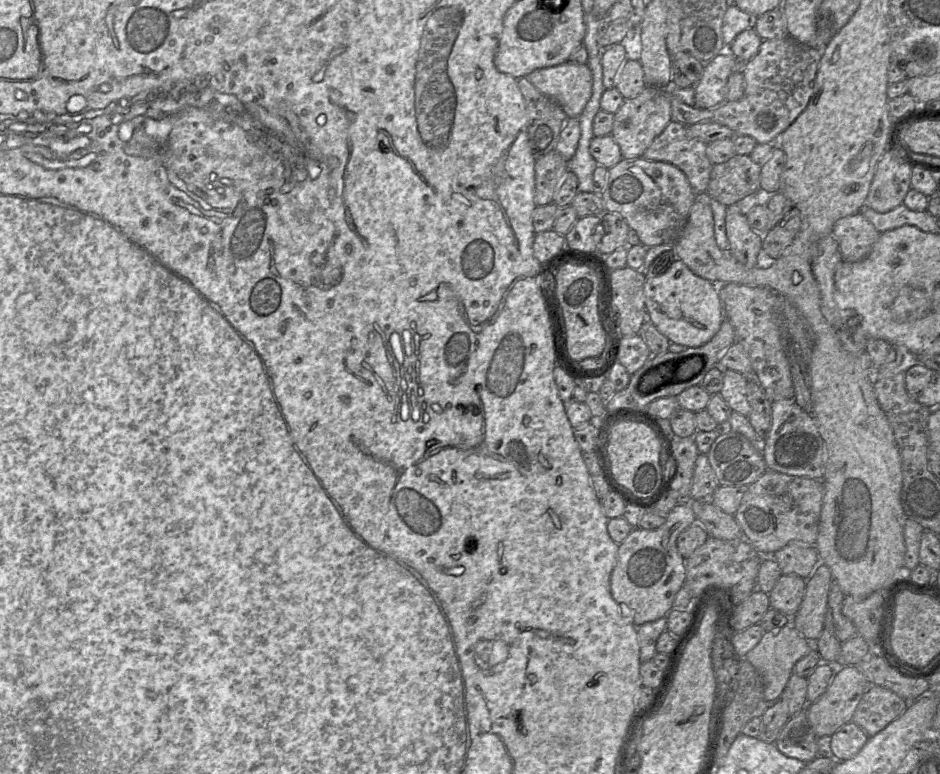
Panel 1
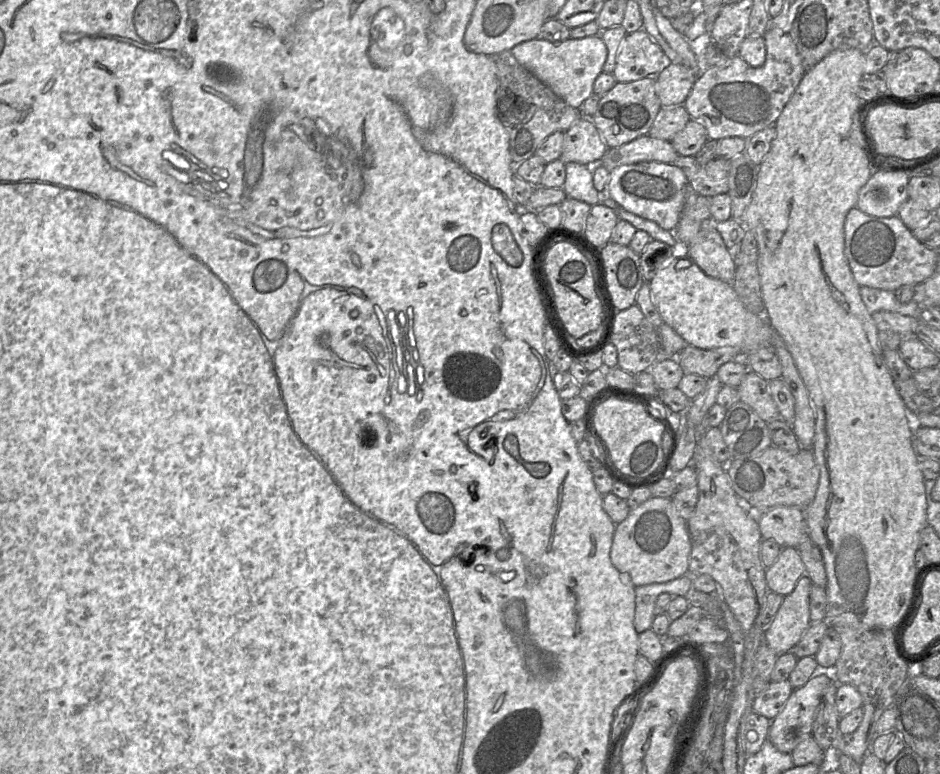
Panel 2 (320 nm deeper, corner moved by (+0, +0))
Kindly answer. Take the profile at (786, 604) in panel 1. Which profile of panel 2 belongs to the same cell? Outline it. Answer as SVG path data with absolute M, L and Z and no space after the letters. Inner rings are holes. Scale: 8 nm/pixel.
M782 548L776 562L765 570L767 589L783 597L792 593L805 567L797 548Z

